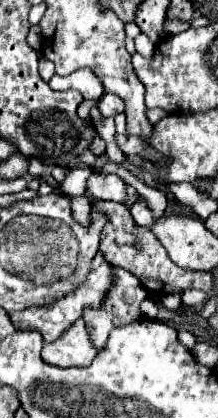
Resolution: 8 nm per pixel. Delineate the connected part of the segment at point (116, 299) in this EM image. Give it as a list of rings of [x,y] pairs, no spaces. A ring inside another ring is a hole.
[[[117,268],[117,282],[109,290],[109,296],[101,310],[87,310],[85,322],[91,330],[91,342],[97,350],[103,350],[107,338],[115,326],[125,326],[141,320],[141,302],[147,298],[147,290],[127,270]]]

